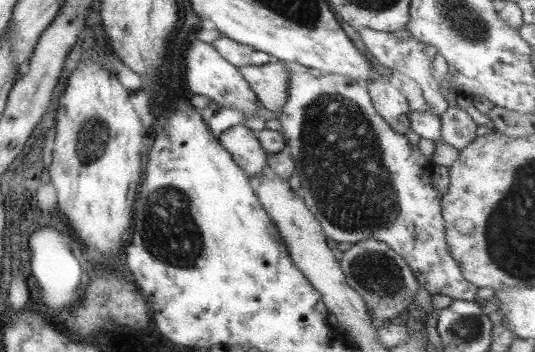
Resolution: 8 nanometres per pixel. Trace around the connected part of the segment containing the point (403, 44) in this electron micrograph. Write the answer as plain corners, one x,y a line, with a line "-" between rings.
359,27
356,30
359,33
359,39
361,39
367,51
371,53
373,59
379,65
398,71
400,74
413,80
420,87
423,99
435,116
441,115
448,108
447,102
445,102
445,99
439,92
440,83
433,79
431,71
432,60
425,54
426,45
423,42
415,40
411,35
406,39
399,39
389,32
373,31
373,29
367,29
367,27

